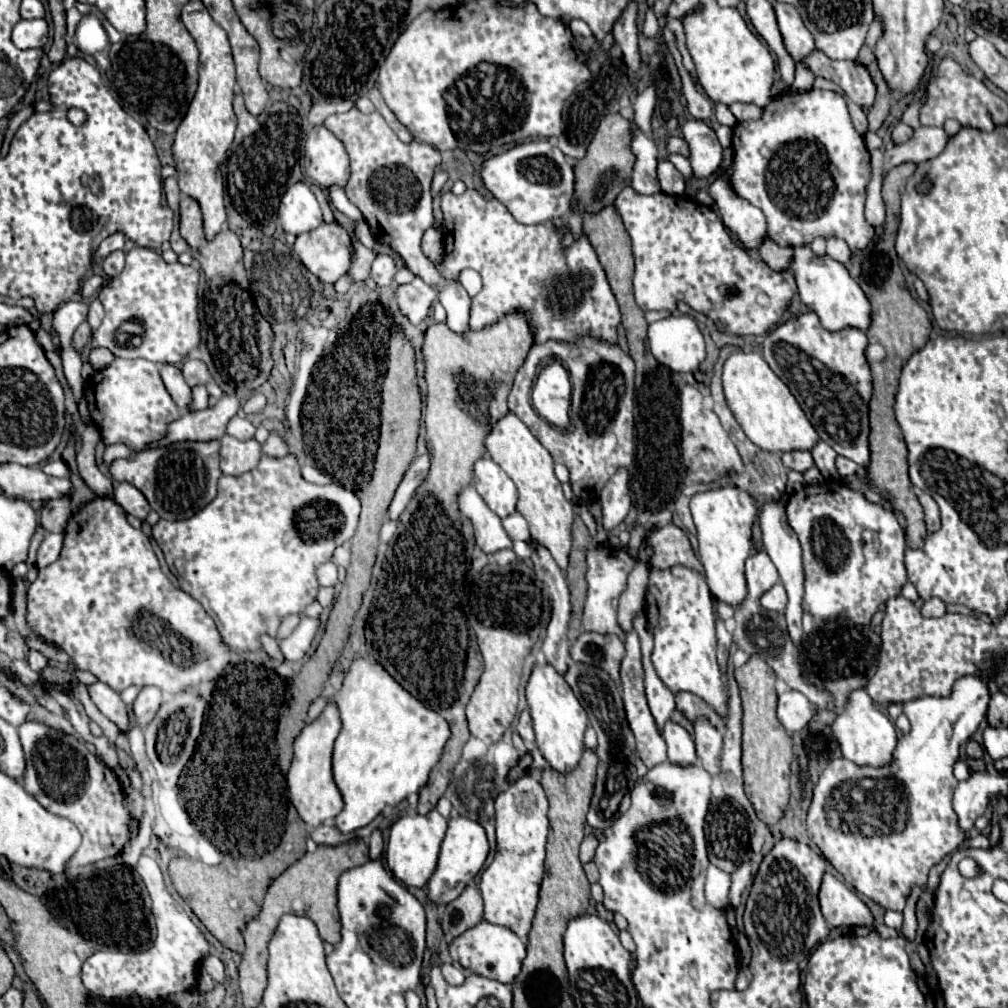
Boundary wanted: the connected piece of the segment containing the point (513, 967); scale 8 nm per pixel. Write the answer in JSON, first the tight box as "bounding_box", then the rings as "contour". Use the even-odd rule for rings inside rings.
{"bounding_box":[448,920,526,984],"contour":[[[482,920],[474,928],[462,932],[458,938],[454,938],[452,944],[448,944],[448,952],[450,952],[452,960],[460,962],[470,972],[484,976],[484,978],[498,980],[502,984],[512,984],[514,978],[520,974],[520,966],[526,956],[526,946],[510,928],[496,926],[496,924]]]}

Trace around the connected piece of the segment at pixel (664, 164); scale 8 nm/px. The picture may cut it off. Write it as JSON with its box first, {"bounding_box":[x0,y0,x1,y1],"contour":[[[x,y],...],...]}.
{"bounding_box":[658,160,686,196],"contour":[[[668,160],[658,162],[658,180],[660,180],[660,186],[662,186],[662,192],[664,192],[664,194],[670,194],[670,196],[680,196],[680,194],[684,194],[686,180],[684,180],[684,176],[674,168],[672,162],[668,162]]]}

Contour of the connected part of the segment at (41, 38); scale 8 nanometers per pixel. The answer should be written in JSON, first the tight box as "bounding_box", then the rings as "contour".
{"bounding_box":[12,20,48,48],"contour":[[[20,20],[12,30],[12,42],[16,48],[42,48],[48,42],[46,20]]]}

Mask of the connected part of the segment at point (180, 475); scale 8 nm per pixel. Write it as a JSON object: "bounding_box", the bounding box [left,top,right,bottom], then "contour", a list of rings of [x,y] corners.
{"bounding_box":[110,442,220,520],"contour":[[[178,442],[160,448],[146,448],[134,452],[126,460],[110,464],[116,482],[134,484],[150,502],[152,510],[164,520],[186,520],[210,504],[216,496],[216,482],[220,478],[220,442]]]}

